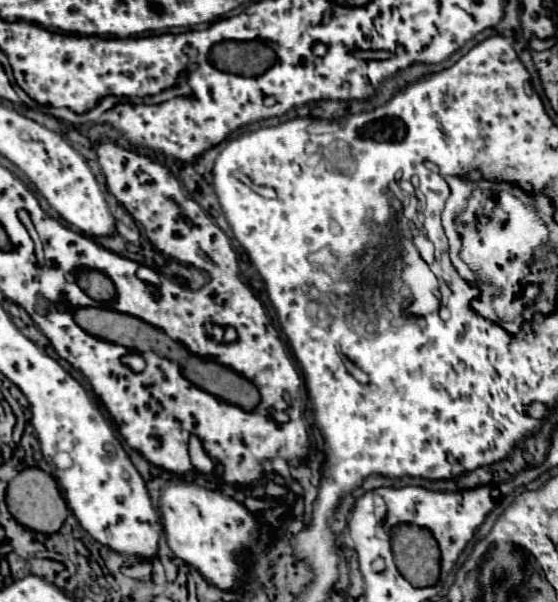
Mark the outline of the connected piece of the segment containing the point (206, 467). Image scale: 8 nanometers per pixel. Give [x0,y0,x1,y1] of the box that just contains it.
[189,435,215,473]

